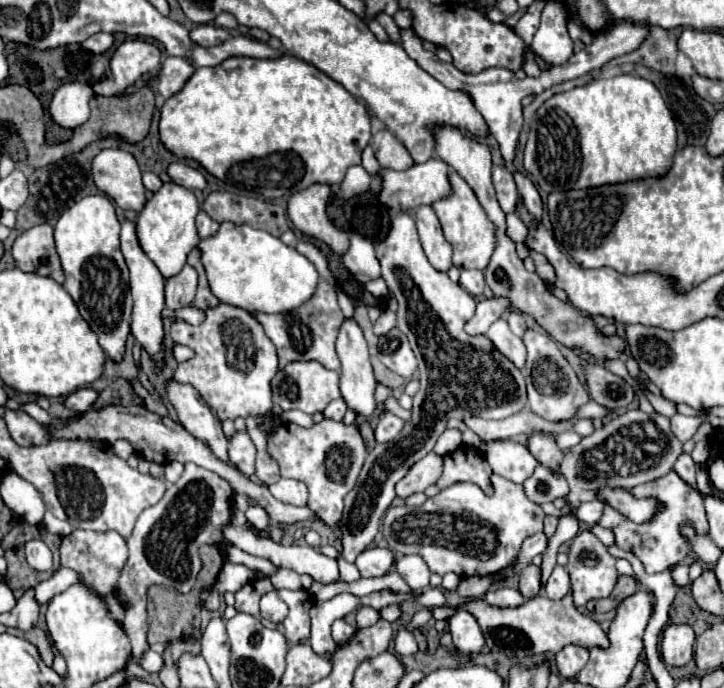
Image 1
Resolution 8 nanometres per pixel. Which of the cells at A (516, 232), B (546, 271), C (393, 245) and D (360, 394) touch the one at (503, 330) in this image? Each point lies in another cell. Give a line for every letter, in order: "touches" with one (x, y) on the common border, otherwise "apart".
A: apart
B: apart
C: touches (502, 353)
D: apart

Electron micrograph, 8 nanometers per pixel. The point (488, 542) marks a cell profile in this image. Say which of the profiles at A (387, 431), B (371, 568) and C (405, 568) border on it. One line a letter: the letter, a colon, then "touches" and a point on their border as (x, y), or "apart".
A: apart
B: touches (393, 550)
C: touches (421, 557)

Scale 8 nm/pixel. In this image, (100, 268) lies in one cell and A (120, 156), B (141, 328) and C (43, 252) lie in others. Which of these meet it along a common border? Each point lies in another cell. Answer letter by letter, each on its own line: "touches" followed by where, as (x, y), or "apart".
A: touches (109, 198)
B: touches (129, 278)
C: touches (58, 255)

